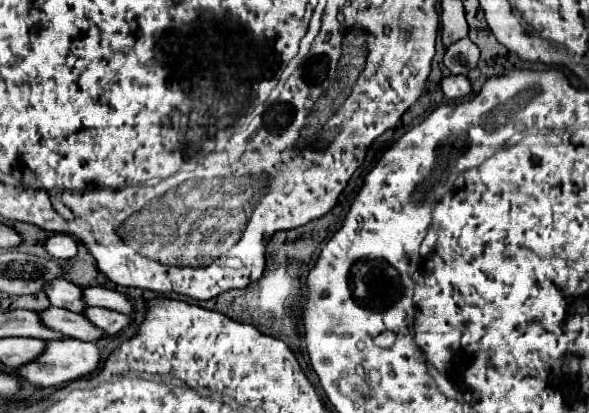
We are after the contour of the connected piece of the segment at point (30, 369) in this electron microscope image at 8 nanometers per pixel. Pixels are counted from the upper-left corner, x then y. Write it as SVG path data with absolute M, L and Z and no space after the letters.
M78 339L46 341L42 357L24 365L20 375L42 387L56 387L94 373L100 365L100 351L94 343Z

